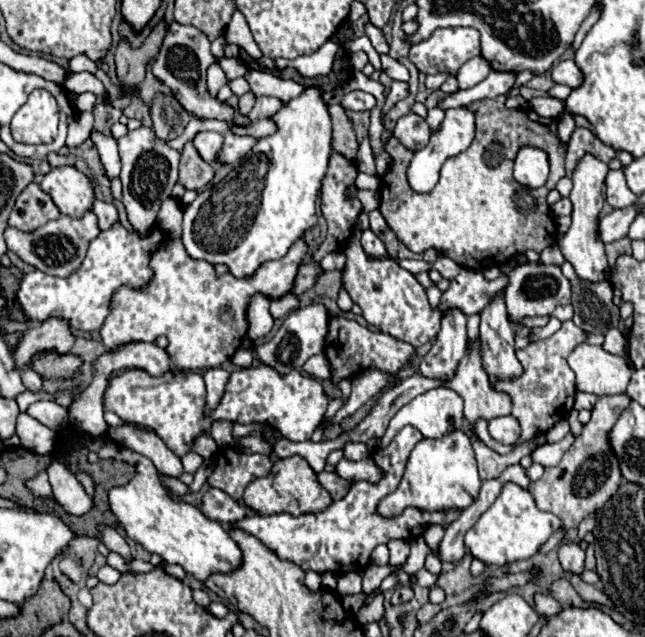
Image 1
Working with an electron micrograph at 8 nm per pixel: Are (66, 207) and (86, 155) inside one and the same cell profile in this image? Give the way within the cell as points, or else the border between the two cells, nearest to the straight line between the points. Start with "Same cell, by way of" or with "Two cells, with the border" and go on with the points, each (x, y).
Two cells, with the border (51, 167), (73, 166), (76, 170), (82, 172), (93, 184), (95, 199)

